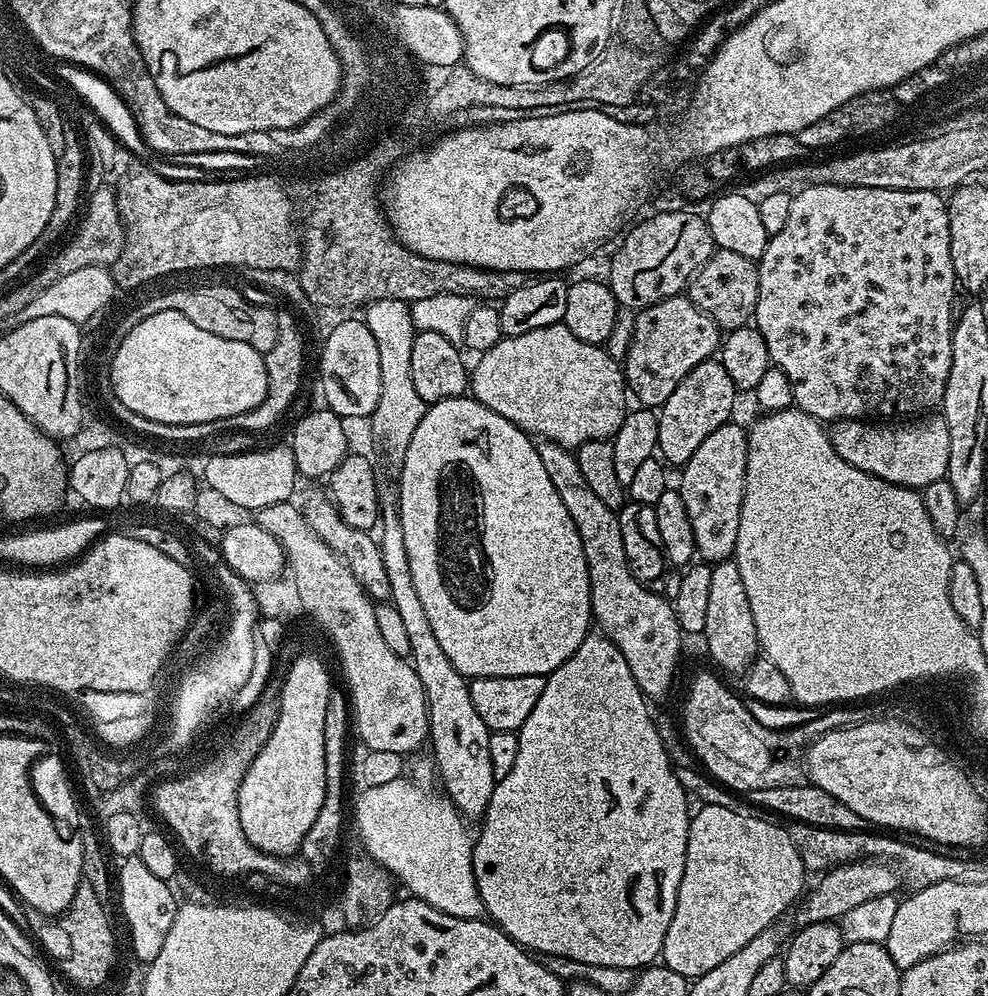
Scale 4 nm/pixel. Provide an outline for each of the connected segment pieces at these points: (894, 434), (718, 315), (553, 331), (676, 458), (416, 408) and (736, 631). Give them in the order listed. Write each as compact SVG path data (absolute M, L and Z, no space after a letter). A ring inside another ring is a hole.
M924 414L903 422L873 422L868 418L837 420L831 425L830 435L834 450L846 462L850 462L850 466L866 470L866 474L874 474L891 484L922 490L930 486L930 482L947 477L950 430L943 415Z
M716 248L712 257L694 273L688 282L686 295L698 310L702 310L722 330L745 327L756 315L758 302L757 261L742 258L734 250Z
M563 322L551 324L550 326L542 326L538 330L530 330L526 334L505 336L504 339L498 341L494 346L490 346L490 350L479 353L475 357L476 365L473 363L470 368L470 392L475 400L482 402L482 406L490 406L490 410L494 410L494 414L502 414L502 418L514 422L514 426L518 426L533 438L553 440L561 444L562 447L573 450L580 448L583 444L591 440L607 440L615 436L616 431L622 426L630 405L624 401L624 396L626 397L626 381L624 379L624 370L621 361L617 357L615 360L606 349L607 347L598 344L582 342L582 338L578 338L578 334L570 334L570 330Z
M719 359L698 362L698 366L694 366L694 370L690 370L690 374L686 374L686 378L682 378L678 386L674 386L674 394L670 394L670 398L666 398L666 402L658 409L659 455L669 465L683 466L709 434L714 434L718 426L733 419L736 396L738 397L738 390L734 382L730 382L730 374L726 374L726 366L722 366Z
M379 300L363 309L362 319L365 326L374 334L374 343L378 345L378 363L382 373L382 390L378 394L378 406L372 411L372 436L380 443L380 448L389 456L392 465L399 465L406 454L406 446L410 446L410 438L414 430L418 430L418 422L426 414L428 405L418 398L418 390L414 390L414 378L410 378L410 353L414 347L417 329L411 318L410 304L407 300Z
M729 558L712 564L708 605L710 607L706 609L706 626L702 639L713 662L717 664L715 667L743 673L752 667L761 646L754 626L754 614L750 614L750 598L746 598L746 586L742 586L742 574L738 574L735 559Z

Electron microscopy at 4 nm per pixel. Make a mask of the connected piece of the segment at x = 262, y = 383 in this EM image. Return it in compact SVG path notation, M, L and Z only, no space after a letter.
M178 310L141 316L138 326L120 340L111 363L111 377L114 394L127 409L152 422L168 424L205 424L246 414L246 410L254 410L254 406L266 398L268 385L264 357L254 346L209 334L202 326L194 326L194 322Z

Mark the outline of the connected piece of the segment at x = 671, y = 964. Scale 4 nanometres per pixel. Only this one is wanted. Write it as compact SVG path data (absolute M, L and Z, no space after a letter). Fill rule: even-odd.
M706 804L697 809L688 822L686 866L662 953L663 967L689 978L706 974L706 970L714 970L714 966L726 962L730 954L738 954L738 950L742 950L750 938L758 938L762 930L772 928L775 920L801 899L806 888L806 869L787 827L779 828L760 816L751 816L736 808Z

